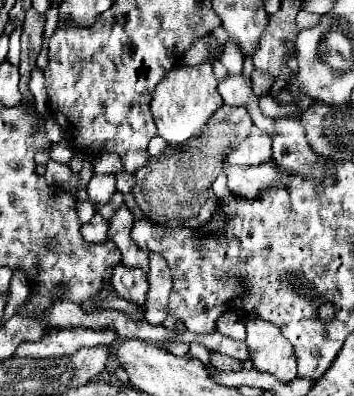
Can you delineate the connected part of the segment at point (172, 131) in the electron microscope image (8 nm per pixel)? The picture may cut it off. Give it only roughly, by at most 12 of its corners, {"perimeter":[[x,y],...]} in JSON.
{"perimeter":[[209,63],[175,65],[151,91],[157,133],[195,137],[223,105]]}

